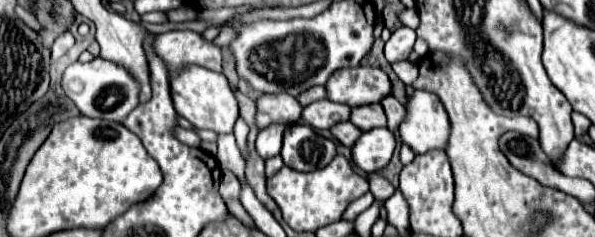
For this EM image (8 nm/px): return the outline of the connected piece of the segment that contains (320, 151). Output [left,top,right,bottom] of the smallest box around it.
[280,125,336,171]

